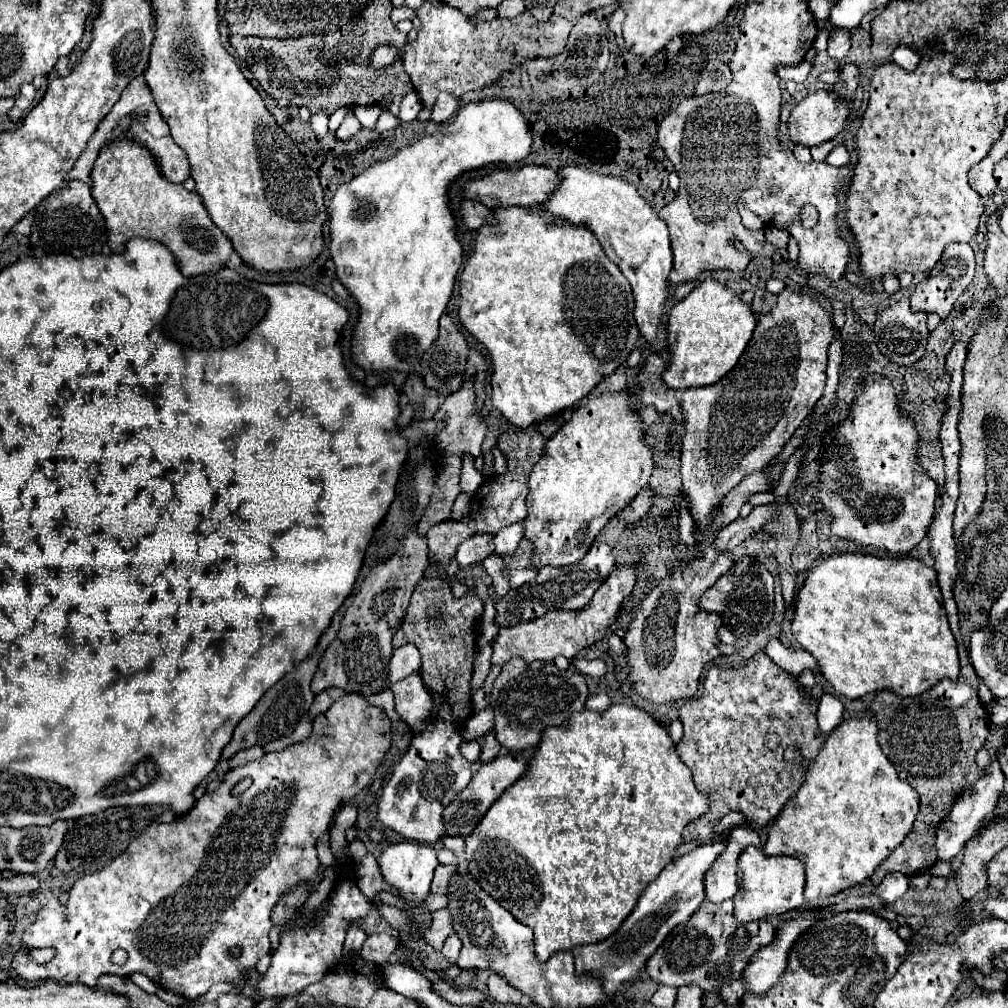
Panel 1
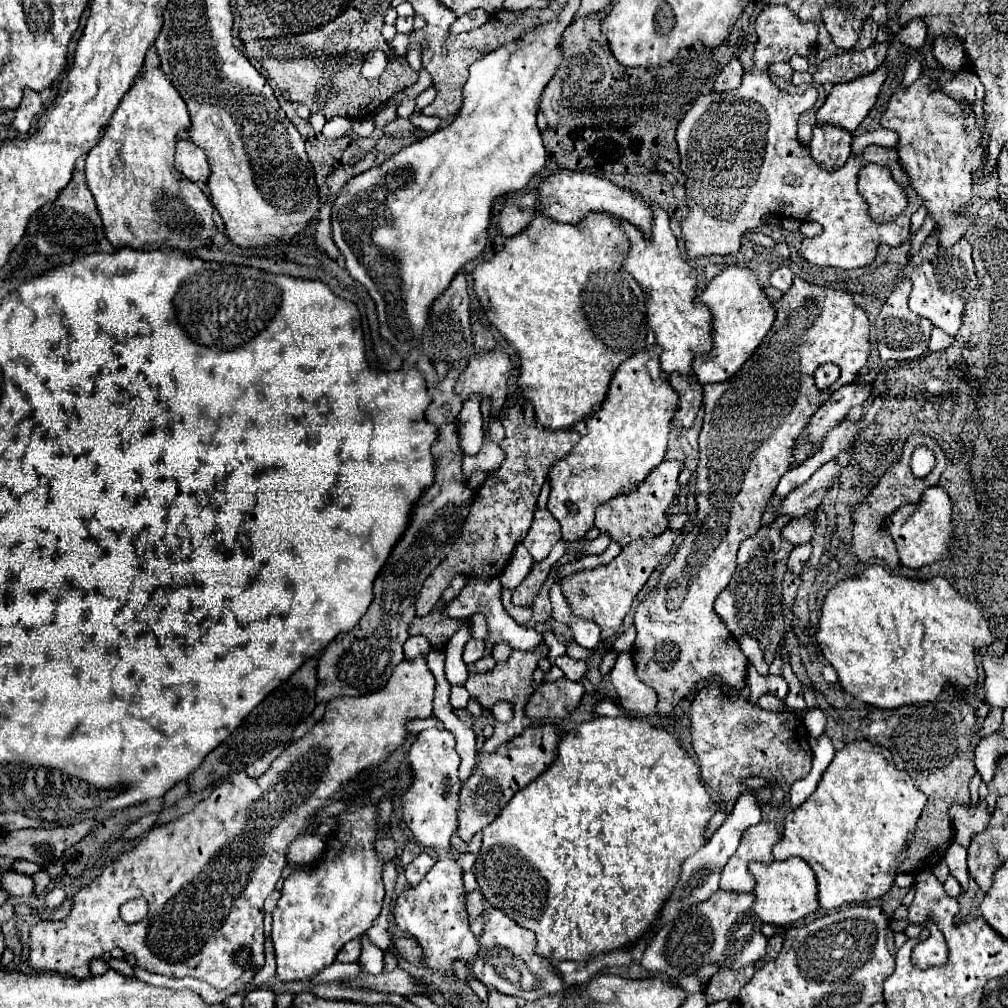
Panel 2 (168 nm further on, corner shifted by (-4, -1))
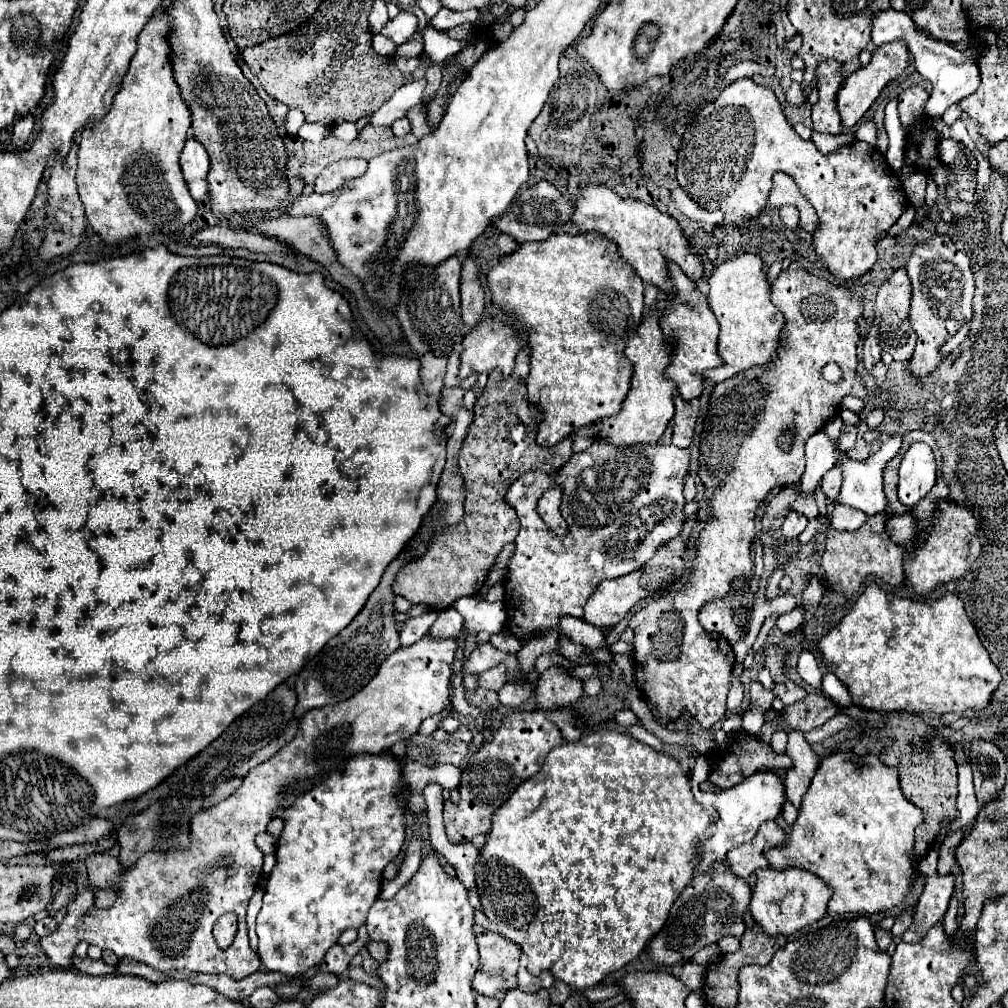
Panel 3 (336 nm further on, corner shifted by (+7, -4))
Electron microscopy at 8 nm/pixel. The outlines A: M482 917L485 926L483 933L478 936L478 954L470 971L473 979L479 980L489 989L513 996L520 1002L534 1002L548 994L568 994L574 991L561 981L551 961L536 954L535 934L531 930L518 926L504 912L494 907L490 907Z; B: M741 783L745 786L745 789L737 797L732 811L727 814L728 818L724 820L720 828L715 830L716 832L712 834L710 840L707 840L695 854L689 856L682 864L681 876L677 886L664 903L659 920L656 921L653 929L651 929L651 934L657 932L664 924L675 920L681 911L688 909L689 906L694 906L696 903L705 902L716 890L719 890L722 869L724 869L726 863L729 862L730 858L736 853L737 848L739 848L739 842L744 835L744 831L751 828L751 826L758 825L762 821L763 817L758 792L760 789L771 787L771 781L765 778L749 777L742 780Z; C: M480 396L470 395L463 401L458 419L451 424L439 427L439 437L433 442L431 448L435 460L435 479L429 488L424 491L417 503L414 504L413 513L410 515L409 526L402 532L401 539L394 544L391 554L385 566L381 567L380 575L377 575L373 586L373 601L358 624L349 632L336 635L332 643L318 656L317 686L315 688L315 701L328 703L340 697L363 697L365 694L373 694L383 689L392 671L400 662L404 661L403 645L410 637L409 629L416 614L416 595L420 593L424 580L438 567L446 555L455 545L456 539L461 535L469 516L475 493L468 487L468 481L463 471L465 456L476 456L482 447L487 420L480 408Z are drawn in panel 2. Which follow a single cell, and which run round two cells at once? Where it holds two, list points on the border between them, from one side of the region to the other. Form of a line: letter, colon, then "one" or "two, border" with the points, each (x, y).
A: one
B: one
C: two, border (458, 419), (459, 445), (465, 455)

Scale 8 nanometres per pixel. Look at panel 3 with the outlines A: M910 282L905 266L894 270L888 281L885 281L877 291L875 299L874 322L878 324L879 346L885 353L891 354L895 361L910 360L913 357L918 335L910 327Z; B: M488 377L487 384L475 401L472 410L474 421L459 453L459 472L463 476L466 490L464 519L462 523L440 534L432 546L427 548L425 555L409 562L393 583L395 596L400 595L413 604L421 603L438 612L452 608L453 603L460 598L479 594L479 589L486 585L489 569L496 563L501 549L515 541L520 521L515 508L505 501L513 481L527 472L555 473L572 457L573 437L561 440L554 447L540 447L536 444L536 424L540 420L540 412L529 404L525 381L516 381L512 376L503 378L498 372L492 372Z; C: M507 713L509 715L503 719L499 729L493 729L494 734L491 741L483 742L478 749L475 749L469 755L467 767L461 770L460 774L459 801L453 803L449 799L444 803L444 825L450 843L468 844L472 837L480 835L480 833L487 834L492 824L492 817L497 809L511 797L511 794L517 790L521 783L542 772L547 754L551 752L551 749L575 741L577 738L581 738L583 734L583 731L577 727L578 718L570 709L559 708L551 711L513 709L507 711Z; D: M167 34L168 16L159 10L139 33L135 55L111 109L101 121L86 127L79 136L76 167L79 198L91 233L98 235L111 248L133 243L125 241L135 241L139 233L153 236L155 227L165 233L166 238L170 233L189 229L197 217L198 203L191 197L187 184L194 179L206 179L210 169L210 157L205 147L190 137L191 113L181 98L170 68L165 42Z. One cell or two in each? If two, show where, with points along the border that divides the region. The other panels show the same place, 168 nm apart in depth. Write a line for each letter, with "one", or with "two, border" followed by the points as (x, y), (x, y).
A: one
B: one
C: one
D: two, border (189, 135), (178, 157), (182, 177), (187, 182)

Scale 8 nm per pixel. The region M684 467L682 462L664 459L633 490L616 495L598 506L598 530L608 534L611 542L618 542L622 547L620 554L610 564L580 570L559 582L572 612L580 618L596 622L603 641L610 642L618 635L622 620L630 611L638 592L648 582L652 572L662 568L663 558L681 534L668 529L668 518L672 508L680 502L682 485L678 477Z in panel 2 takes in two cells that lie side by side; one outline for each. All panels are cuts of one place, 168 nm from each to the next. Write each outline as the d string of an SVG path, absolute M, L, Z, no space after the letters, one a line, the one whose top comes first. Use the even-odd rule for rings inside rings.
M664 459L656 468L652 468L648 476L640 485L633 487L633 490L616 495L598 506L597 527L600 533L605 532L610 536L611 542L618 542L621 547L661 536L668 529L668 518L672 514L672 508L680 502L682 485L678 477L684 467L682 462Z
M666 529L661 536L649 541L632 542L620 550L620 554L610 562L592 569L584 569L562 578L560 587L568 600L572 612L585 620L596 622L603 641L612 641L618 635L624 616L630 611L632 602L642 590L644 584L658 568L662 560L672 550L679 531Z

